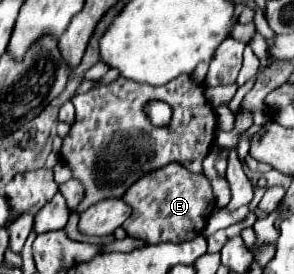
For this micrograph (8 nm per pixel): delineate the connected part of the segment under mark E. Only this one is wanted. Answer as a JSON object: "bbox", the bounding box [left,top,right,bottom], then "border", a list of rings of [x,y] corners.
{"bbox":[122,163,214,245],"border":[[[170,163],[162,167],[162,171],[144,175],[130,187],[130,191],[126,191],[122,199],[132,207],[132,217],[126,219],[122,229],[128,237],[142,239],[148,245],[156,245],[162,241],[184,243],[186,239],[194,239],[194,235],[200,235],[204,231],[214,209],[210,181],[204,175],[186,171],[186,167],[178,163]]]}

